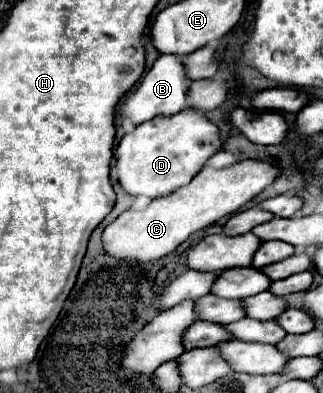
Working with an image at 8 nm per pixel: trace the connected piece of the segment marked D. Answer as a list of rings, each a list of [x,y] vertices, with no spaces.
[[[183,109],[181,113],[173,115],[173,117],[155,117],[143,125],[137,125],[135,131],[127,133],[119,145],[117,145],[117,177],[121,187],[137,197],[137,195],[145,195],[149,199],[155,197],[163,197],[163,195],[171,195],[175,189],[187,185],[205,165],[205,161],[221,149],[221,141],[219,141],[219,129],[201,113],[201,111],[193,111],[193,109]]]

